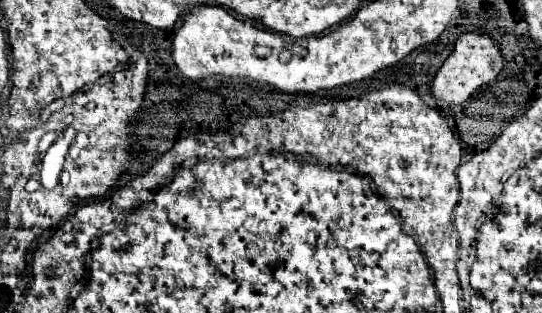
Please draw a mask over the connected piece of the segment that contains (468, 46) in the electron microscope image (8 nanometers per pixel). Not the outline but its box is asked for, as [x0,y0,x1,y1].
[432,31,504,103]

